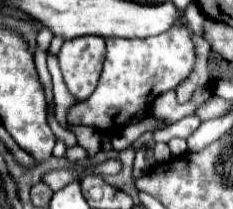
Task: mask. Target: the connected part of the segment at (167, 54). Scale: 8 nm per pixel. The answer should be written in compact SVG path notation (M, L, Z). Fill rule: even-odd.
M173 27L167 33L145 39L107 39L107 57L99 85L89 99L69 111L67 121L91 125L105 133L137 123L151 113L151 103L159 93L175 89L191 73L193 61L193 43L185 27Z

